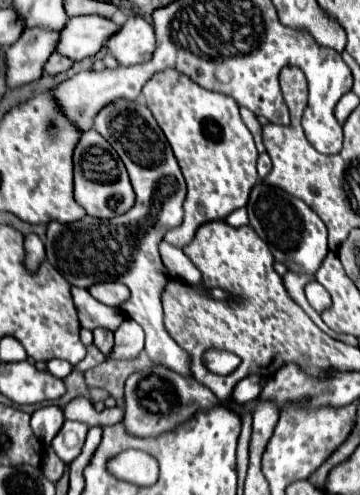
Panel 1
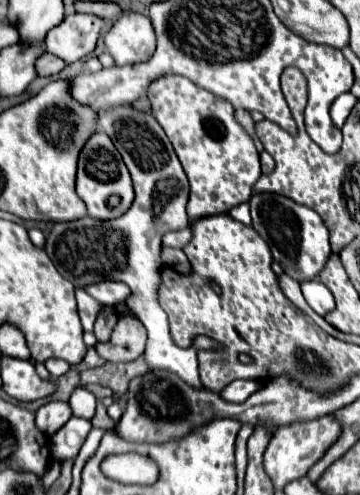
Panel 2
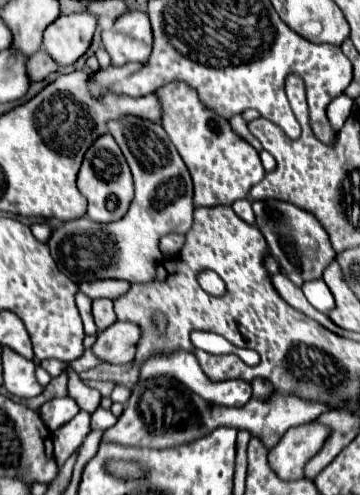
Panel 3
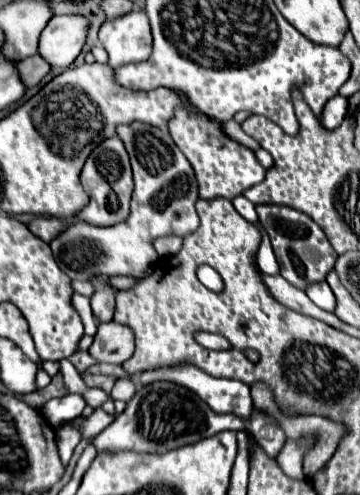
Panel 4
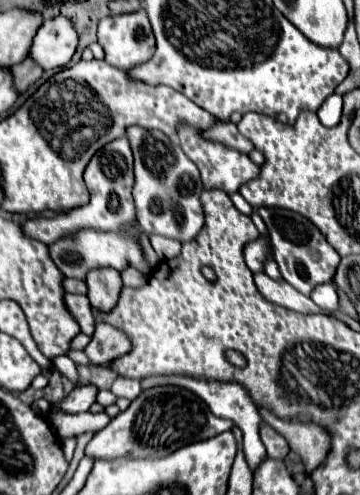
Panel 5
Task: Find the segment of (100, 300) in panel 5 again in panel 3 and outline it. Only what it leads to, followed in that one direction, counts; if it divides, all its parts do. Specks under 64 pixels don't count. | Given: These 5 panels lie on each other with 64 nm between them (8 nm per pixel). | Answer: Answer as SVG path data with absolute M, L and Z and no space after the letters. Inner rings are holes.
M94 300L92 312L94 312L94 322L98 326L98 332L102 332L104 328L108 328L116 322L112 300Z

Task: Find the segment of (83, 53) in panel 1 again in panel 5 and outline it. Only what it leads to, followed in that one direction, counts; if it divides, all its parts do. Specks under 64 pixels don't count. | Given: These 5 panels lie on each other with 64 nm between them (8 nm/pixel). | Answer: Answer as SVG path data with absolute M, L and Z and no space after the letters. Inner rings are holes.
M56 16L38 30L30 56L46 70L66 66L78 48L78 32L72 20Z

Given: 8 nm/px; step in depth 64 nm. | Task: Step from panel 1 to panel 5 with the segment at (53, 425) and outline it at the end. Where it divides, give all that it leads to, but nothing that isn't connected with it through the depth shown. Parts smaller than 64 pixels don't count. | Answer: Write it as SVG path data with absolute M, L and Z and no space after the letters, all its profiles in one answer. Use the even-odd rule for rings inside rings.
M94 386L74 388L64 400L52 404L50 410L48 410L48 414L52 414L52 412L66 412L66 414L86 412L96 402L96 390L98 388L94 388Z

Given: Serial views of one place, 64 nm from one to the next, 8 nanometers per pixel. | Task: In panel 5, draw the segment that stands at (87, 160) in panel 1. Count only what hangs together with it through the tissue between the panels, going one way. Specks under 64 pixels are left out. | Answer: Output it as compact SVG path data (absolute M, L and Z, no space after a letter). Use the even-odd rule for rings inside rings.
M118 138L108 142L108 146L100 148L88 162L84 170L84 182L90 192L90 202L86 206L74 208L70 212L58 214L54 218L32 218L22 224L24 234L40 240L44 244L52 244L80 228L94 228L94 230L118 230L122 224L134 222L134 200L132 200L132 186L134 186L134 172L132 172L132 150L126 138Z

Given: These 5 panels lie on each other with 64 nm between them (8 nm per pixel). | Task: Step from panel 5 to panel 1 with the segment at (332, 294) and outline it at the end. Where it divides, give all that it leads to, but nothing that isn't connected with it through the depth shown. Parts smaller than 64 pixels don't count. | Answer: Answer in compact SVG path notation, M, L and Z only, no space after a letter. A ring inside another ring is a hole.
M310 282L310 284L306 286L306 298L308 298L308 302L312 304L312 308L314 308L316 312L326 310L328 304L330 304L330 294L328 294L326 288L322 288L318 282Z

